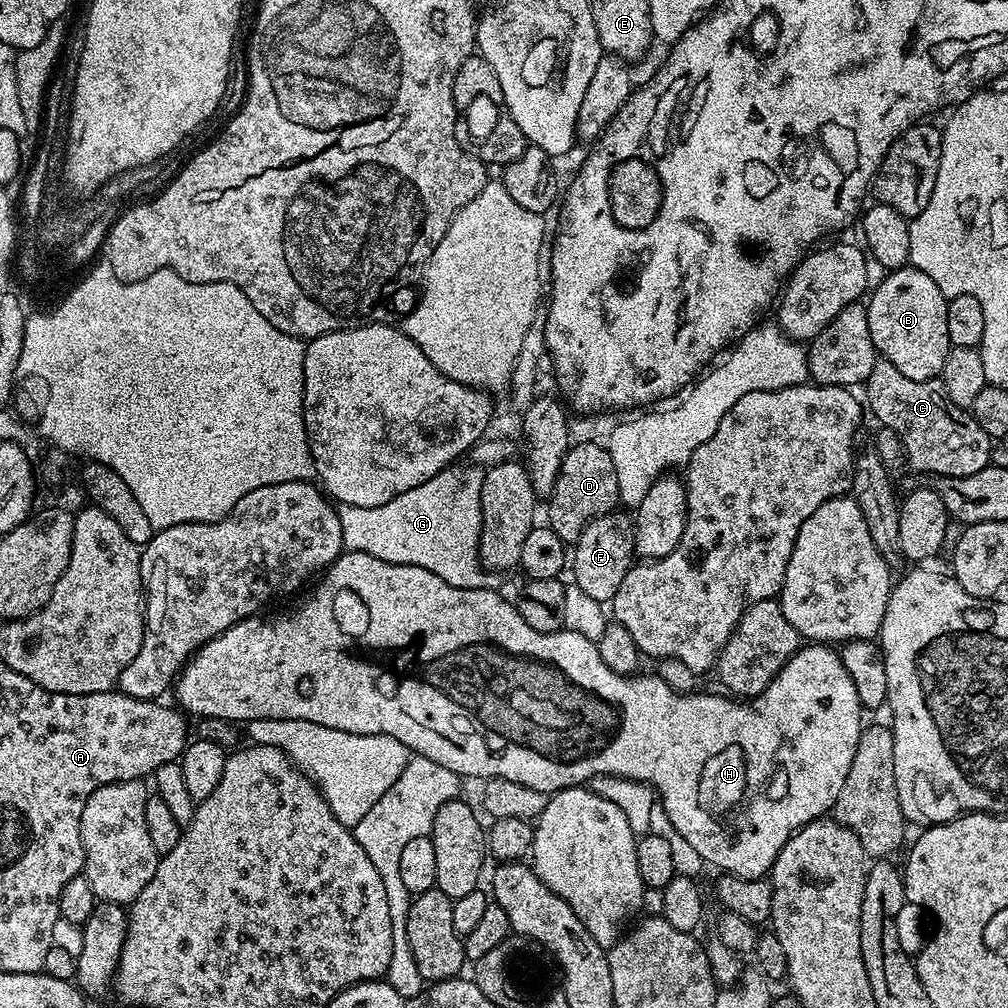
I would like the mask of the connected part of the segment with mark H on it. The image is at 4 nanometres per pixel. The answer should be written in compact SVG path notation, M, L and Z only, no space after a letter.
M348 550L341 552L335 564L331 564L319 577L320 585L313 590L312 597L297 612L276 621L260 620L261 618L240 620L230 626L230 630L218 634L218 638L203 644L176 677L175 703L185 713L193 712L196 718L208 717L231 722L298 718L350 734L389 736L402 742L409 753L430 758L430 762L446 766L446 770L461 778L480 776L479 778L509 780L530 786L530 790L549 794L583 785L600 775L639 780L652 786L659 804L670 816L670 822L694 846L694 850L698 850L705 865L713 864L714 867L721 868L721 873L747 880L767 877L782 846L786 846L791 836L810 822L827 817L836 804L842 782L846 782L846 774L850 774L850 762L854 762L862 731L862 705L846 666L842 666L839 651L831 652L828 649L831 647L820 642L801 646L788 659L786 666L782 666L770 686L766 686L762 694L751 697L747 702L727 695L715 696L712 692L684 692L679 696L660 676L616 673L599 656L597 645L580 633L534 630L534 626L529 626L526 618L518 614L515 603L511 599L503 600L499 591L450 586L450 582L442 582L438 574L422 570L422 566L382 562L382 558L374 558L371 552L361 551L360 556L352 555L356 554Z

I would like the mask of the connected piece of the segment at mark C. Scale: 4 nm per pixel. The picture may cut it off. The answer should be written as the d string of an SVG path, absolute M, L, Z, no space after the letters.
M880 358L870 372L866 389L868 404L873 414L881 420L879 423L894 430L901 439L909 469L912 467L916 472L929 472L932 478L962 478L989 467L993 437L988 436L982 426L978 426L969 409L959 408L950 402L943 380L937 378L914 382L914 378L906 378L898 366Z

